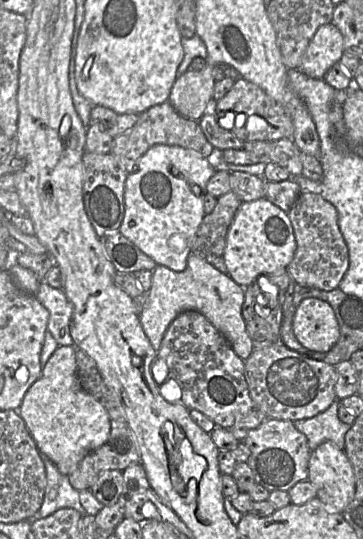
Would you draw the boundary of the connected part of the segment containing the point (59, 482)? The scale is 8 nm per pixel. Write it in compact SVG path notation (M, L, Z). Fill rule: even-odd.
M41 453L41 457L46 467L47 489L43 504L33 519L46 518L63 508L88 515L80 502L80 492L71 485L69 476L62 474L45 454Z

